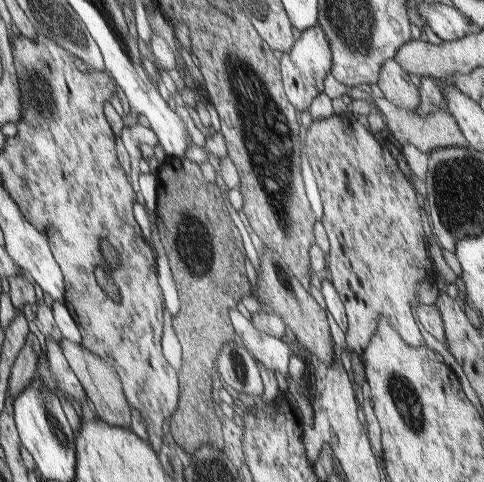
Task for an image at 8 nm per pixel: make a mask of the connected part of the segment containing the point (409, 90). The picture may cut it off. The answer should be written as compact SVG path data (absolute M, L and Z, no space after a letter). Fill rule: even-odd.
M394 59L385 60L381 64L379 76L377 76L377 86L387 102L403 108L405 112L417 113L419 92Z

